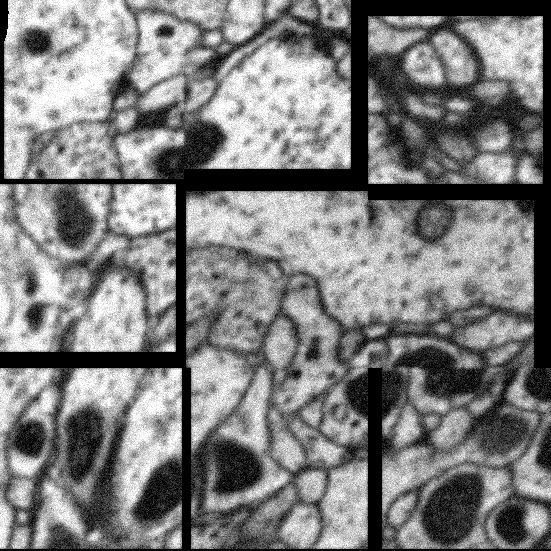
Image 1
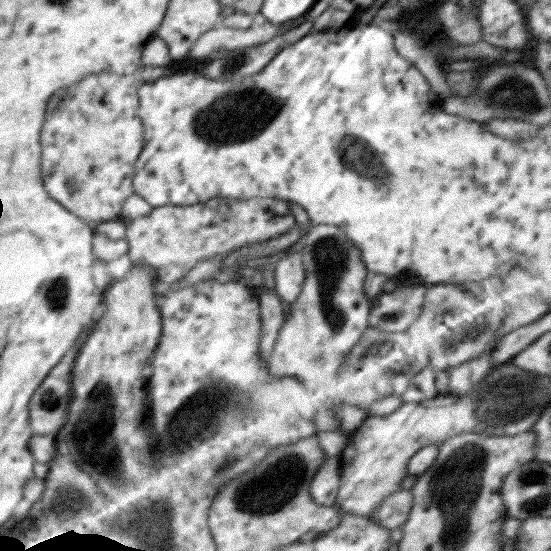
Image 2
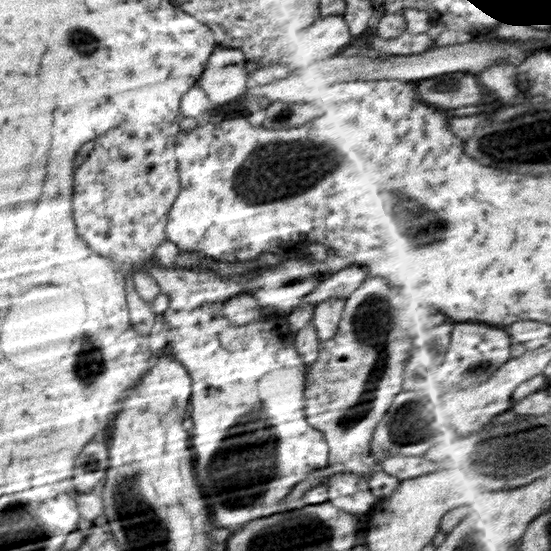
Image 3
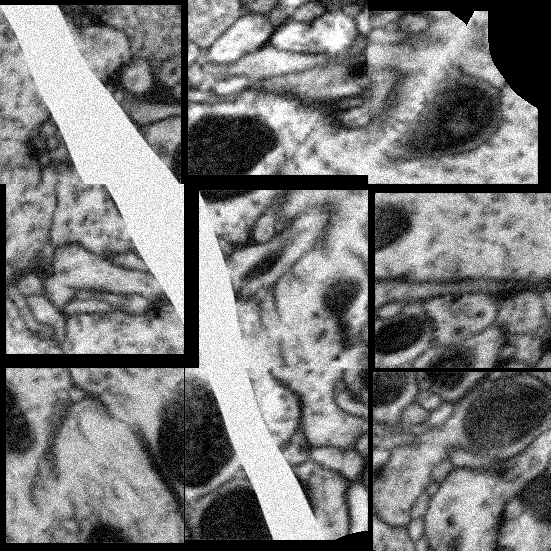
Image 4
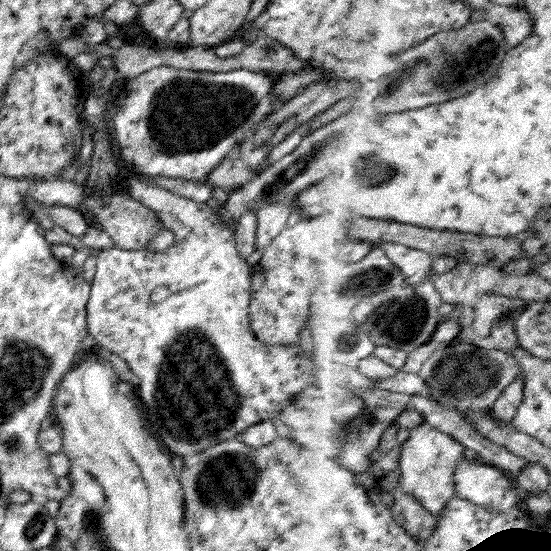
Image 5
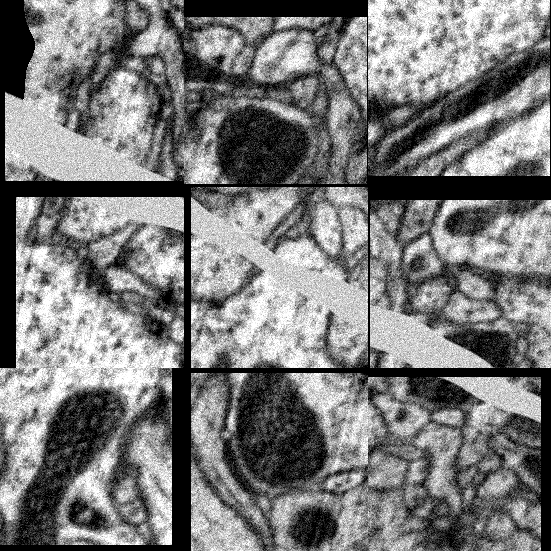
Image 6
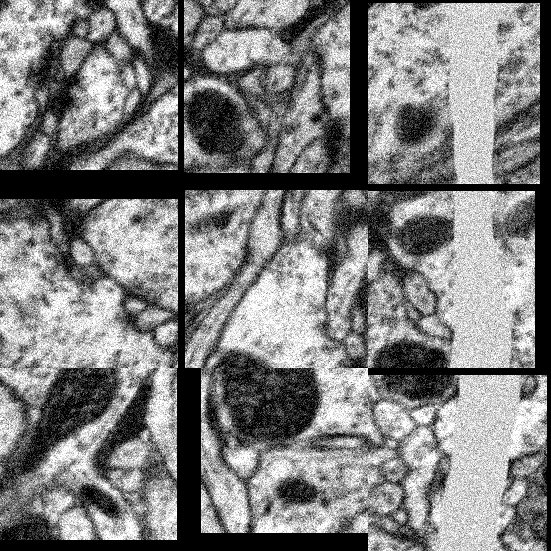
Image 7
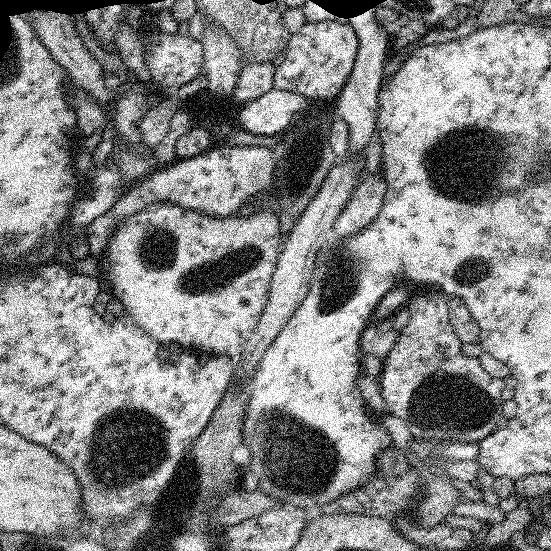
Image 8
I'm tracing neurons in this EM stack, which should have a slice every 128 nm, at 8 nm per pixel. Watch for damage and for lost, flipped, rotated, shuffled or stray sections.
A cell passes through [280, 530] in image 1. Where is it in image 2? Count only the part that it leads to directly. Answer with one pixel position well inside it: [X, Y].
[324, 490]

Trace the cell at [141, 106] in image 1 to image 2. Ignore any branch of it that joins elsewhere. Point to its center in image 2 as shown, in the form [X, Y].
[218, 38]

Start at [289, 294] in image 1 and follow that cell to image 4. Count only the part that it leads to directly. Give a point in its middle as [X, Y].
[321, 350]

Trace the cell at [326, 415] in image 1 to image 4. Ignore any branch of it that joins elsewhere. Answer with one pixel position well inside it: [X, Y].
[381, 392]

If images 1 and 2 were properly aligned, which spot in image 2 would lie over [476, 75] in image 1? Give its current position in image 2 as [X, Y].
[510, 32]

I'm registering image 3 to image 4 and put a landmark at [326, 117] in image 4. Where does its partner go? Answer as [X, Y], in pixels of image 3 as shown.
[406, 126]

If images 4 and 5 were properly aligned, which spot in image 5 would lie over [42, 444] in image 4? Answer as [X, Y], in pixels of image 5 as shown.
[41, 384]

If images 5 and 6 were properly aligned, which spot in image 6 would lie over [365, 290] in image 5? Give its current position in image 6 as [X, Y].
[448, 332]

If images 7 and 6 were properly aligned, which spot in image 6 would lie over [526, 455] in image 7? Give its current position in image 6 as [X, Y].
[502, 444]

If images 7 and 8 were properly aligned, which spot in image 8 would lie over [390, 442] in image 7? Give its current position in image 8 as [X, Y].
[437, 479]

